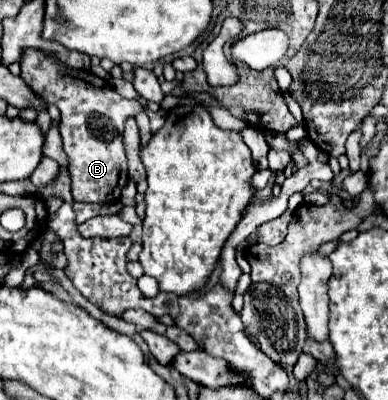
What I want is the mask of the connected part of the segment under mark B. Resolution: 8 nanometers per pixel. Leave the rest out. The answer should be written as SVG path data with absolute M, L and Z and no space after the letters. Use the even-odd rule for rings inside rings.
M32 49L22 55L22 73L20 77L26 81L26 85L46 103L54 103L60 109L60 133L64 139L64 151L68 155L68 169L72 177L72 197L74 201L84 203L104 203L104 201L118 201L122 187L128 183L128 163L122 143L122 131L124 121L128 117L136 117L136 113L142 109L142 105L134 99L124 99L118 95L118 91L112 87L110 81L96 77L90 71L76 71L66 65L58 65L58 61L50 59L48 55Z

